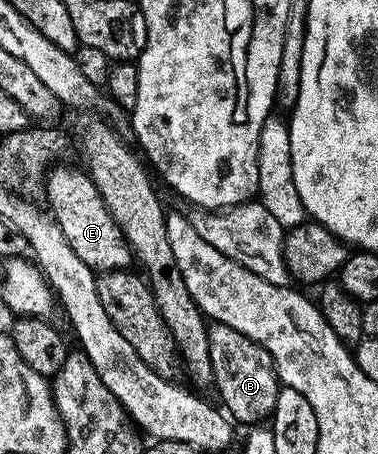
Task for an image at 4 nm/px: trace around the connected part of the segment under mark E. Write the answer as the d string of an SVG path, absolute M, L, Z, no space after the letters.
M56 165L45 174L44 190L46 189L46 201L50 204L48 212L60 227L60 231L64 231L68 247L72 247L77 257L89 269L94 270L95 274L107 273L113 269L130 269L132 265L130 244L124 239L116 219L112 219L89 173L81 168L73 169L70 165Z

